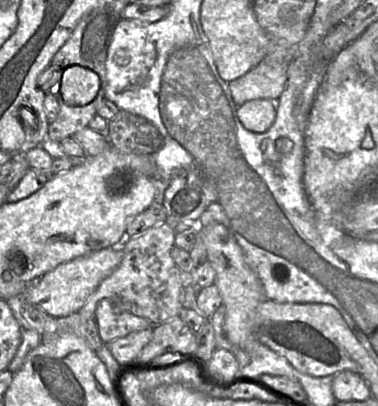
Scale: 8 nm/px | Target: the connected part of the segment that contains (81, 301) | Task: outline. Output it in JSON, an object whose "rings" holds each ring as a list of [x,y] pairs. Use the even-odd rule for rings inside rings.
{"rings":[[[121,246],[104,248],[74,258],[32,282],[21,296],[25,302],[42,309],[49,316],[54,318],[70,316],[84,306],[89,296],[116,269],[122,258]]]}

